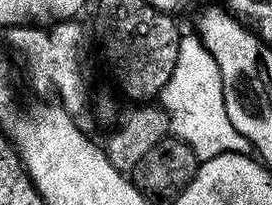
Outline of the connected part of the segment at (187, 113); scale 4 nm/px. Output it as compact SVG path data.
M197 35L182 36L176 58L176 70L168 78L160 97L160 107L166 112L168 128L177 139L183 140L198 155L199 161L214 158L225 152L249 153L252 145L232 126L228 110L224 106L224 90L216 58L212 58Z

